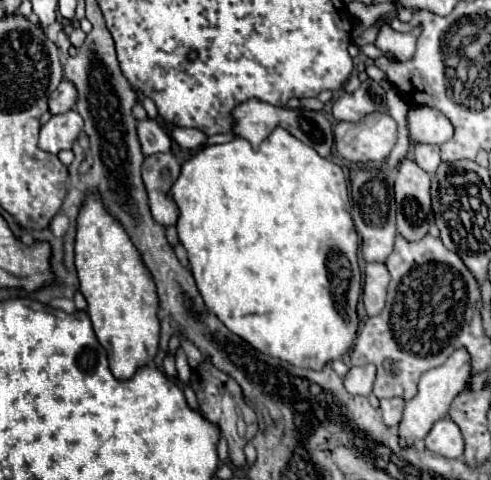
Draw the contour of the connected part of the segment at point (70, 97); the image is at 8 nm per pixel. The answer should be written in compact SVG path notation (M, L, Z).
M62 81L58 85L58 89L52 91L48 97L48 107L50 107L52 115L66 113L68 109L72 109L74 103L76 103L76 89L70 81Z

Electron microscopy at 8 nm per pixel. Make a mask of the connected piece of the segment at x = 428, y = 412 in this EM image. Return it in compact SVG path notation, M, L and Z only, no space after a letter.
M458 347L458 349L446 359L444 365L434 367L434 369L426 371L426 373L420 377L418 393L416 393L416 397L412 397L412 399L406 403L406 407L404 407L404 417L402 417L400 427L398 427L402 445L410 447L410 445L414 445L416 441L420 441L420 439L426 437L426 433L430 431L430 425L434 425L434 421L442 419L442 417L448 413L452 399L454 399L462 389L466 389L466 381L468 381L470 375L472 375L470 353L466 351L466 347Z

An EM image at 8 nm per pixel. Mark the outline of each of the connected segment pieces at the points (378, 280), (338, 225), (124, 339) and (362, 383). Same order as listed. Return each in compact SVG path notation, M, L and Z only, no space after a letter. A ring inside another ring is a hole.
M368 263L364 269L364 309L368 317L376 317L382 313L386 303L386 287L390 281L390 273L386 265Z
M276 127L256 149L242 137L236 137L228 143L222 145L204 145L202 149L196 151L188 161L182 163L180 175L174 181L170 193L168 193L174 203L178 205L178 239L188 251L188 261L192 275L196 279L196 285L206 301L206 307L218 315L218 319L236 335L240 335L244 341L250 341L254 349L260 353L266 353L270 357L278 357L282 361L288 361L290 365L296 367L306 367L306 369L322 369L326 363L342 357L354 343L354 335L358 329L358 315L356 315L356 305L360 299L360 269L356 261L358 253L358 235L352 223L352 217L348 213L350 209L350 199L348 199L348 185L342 169L332 163L326 157L320 157L312 147L290 135L286 129ZM250 315L282 315L284 321L246 321Z
M90 197L78 215L76 269L80 291L88 301L86 313L92 319L100 345L106 349L112 375L120 381L132 379L134 373L150 365L158 353L158 297L150 273L142 269L138 251L130 245L126 233L122 233L122 225L98 205L98 197Z
M374 365L350 367L350 371L344 375L344 387L352 395L368 395L372 391L374 373L376 373Z

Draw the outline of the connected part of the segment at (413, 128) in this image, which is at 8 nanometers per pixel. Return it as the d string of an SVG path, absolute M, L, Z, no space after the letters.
M410 105L408 129L410 129L410 139L414 143L442 145L454 135L450 119L438 109L426 105Z

